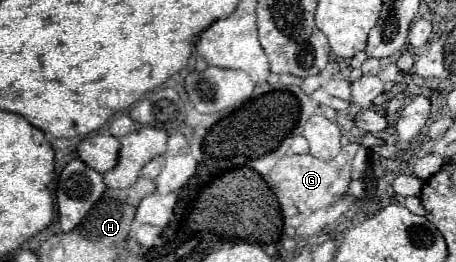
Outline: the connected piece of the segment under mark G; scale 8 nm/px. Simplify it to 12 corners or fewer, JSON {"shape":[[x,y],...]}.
{"shape":[[301,116],[295,154],[268,182],[308,216],[348,192],[358,142],[328,162],[310,156]]}

